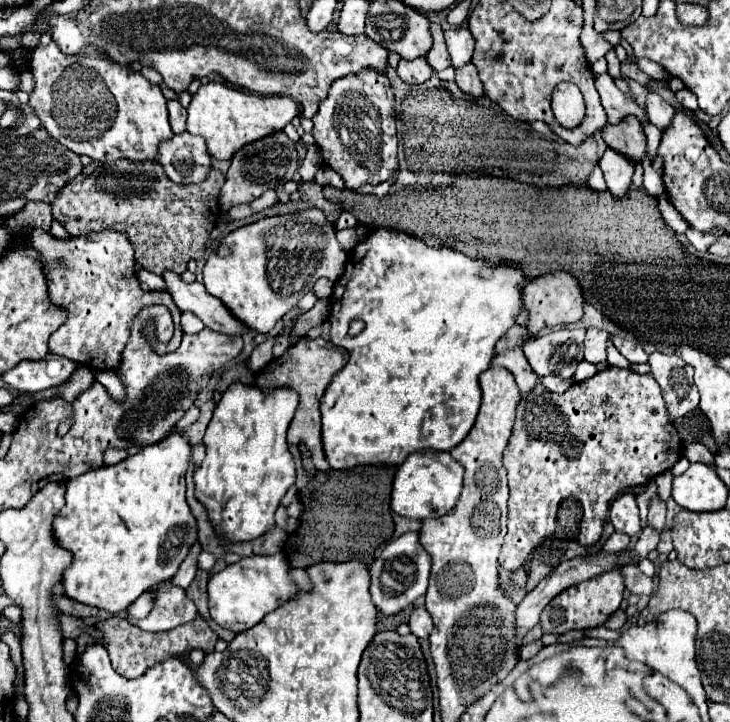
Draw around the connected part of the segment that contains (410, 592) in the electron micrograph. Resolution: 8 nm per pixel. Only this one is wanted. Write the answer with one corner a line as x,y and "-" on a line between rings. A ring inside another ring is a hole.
406,533
388,543
380,557
370,565
370,595
376,609
384,615
396,615
404,607
412,605
412,601
428,589
430,567
430,557
418,543
418,533

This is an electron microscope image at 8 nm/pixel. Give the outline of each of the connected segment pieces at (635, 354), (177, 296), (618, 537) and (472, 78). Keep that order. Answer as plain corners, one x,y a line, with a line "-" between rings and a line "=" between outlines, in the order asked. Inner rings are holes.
612,337
612,343
630,363
648,363
648,355
644,353
644,349
638,343
626,341
622,337
=
164,271
162,279
176,307
180,311
192,311
204,321
208,329
226,335
240,335
244,331
244,325
236,317
232,317
222,301
212,297
202,283
184,283
174,271
=
614,532
603,545
601,552
614,553
624,551
630,547
630,537
626,534
=
466,63
464,67
456,69
454,83
456,83
466,95
472,95
472,97
482,97
482,95
484,95
484,89
482,89
482,83
480,83
480,79
478,79
478,71
476,71
474,63

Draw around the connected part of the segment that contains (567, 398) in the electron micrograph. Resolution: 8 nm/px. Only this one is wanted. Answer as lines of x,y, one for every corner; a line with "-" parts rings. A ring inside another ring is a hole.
606,367
604,371
596,373
594,377
582,381
582,383
574,383
566,393
562,395
556,395
556,393
550,393
542,383
538,383
532,391
530,391
530,397
522,397
518,407
516,407
516,421
514,421
514,429
512,429
512,437
504,449
504,467
508,469
508,487
510,487
510,499
508,499
508,535
504,539
504,545
502,545
502,553
500,553
500,567
506,569
506,571
516,571
518,567
524,565
528,553
532,551
532,547
536,547
542,539
550,537
554,531
556,531
556,513
558,513
558,507
564,499
568,497
576,497
582,505
582,521
580,521
580,531
578,531
578,541
582,541
582,547
590,547
594,543
598,543
600,535
602,535
602,527
608,519
608,505
610,501
624,493
626,489
634,489
634,487
640,487
640,485
646,485
650,479
654,479
656,475
660,475
662,471
670,469
682,455
682,443
680,443
680,437
674,429
674,425
670,423
668,415
666,415
666,407
664,407
664,399
662,399
662,393
660,393
660,387
658,383
654,381
654,377
650,373
646,375
640,375
632,369
618,369
618,367

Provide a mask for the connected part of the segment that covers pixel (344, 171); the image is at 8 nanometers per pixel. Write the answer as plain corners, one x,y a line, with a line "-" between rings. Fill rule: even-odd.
364,69
334,81
330,95
320,103
312,121
312,135
322,153
322,163
336,171
348,189
358,189
366,183
380,185
398,169
394,93
386,75

